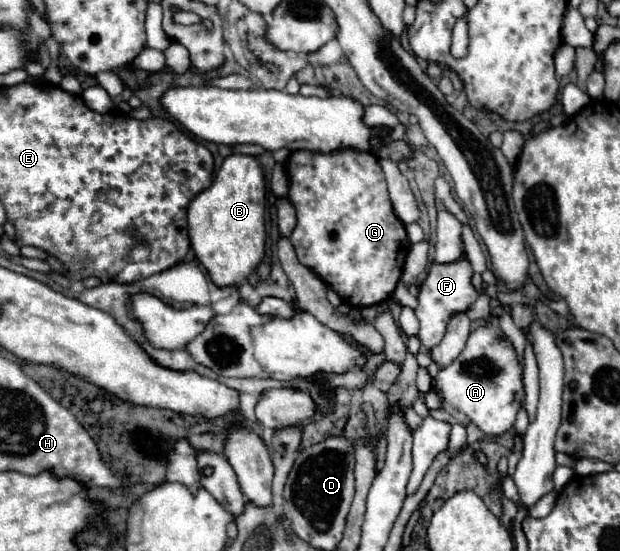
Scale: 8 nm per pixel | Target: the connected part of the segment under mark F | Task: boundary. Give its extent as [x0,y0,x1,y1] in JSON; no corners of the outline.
[416,255,478,349]

